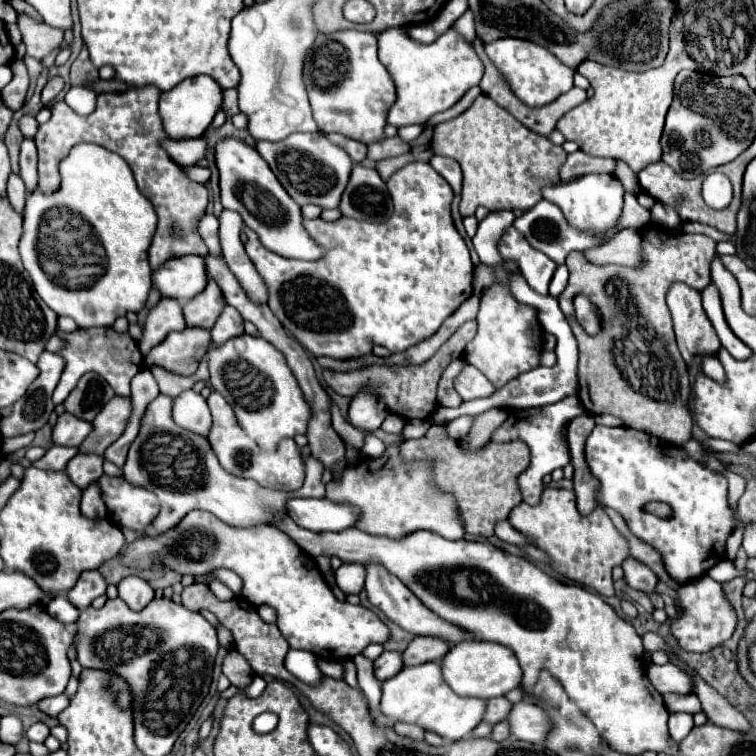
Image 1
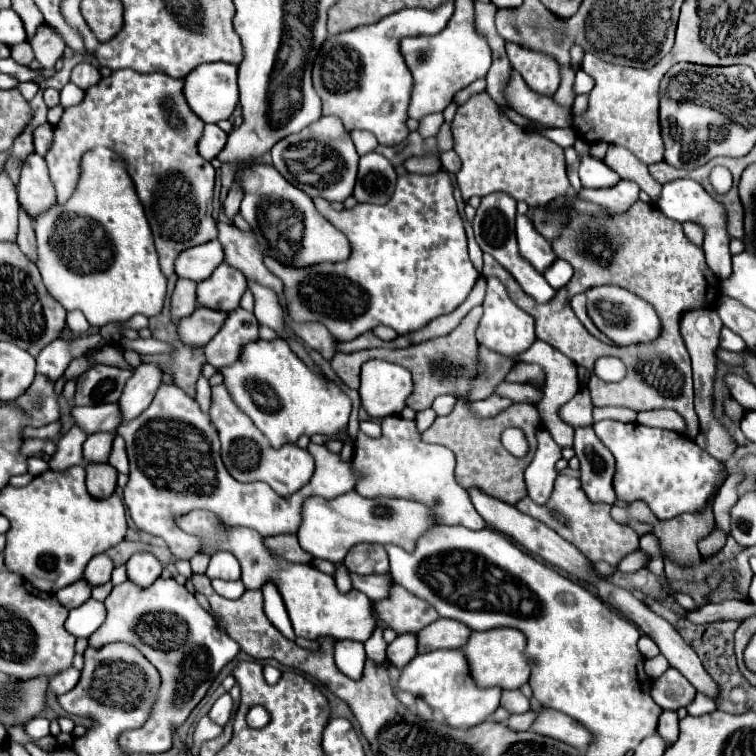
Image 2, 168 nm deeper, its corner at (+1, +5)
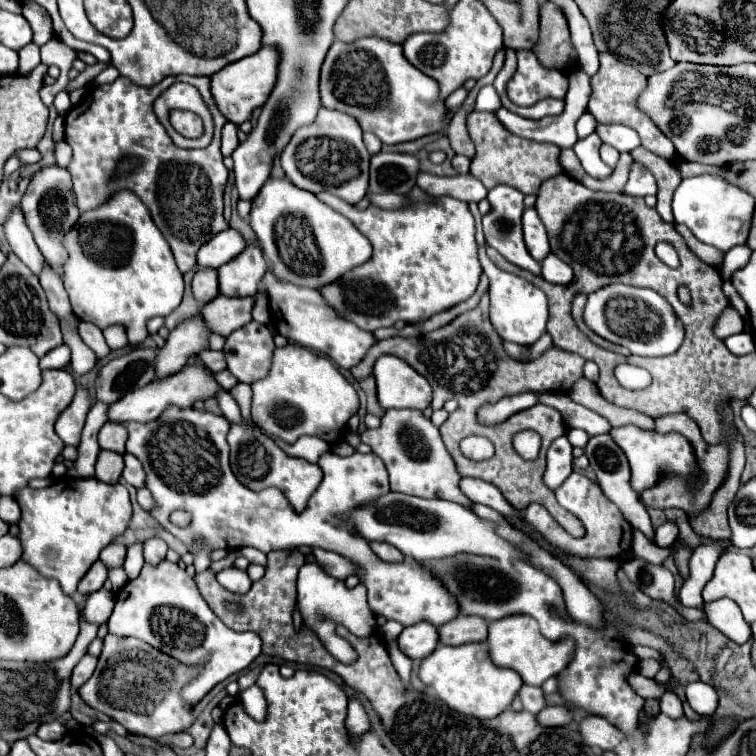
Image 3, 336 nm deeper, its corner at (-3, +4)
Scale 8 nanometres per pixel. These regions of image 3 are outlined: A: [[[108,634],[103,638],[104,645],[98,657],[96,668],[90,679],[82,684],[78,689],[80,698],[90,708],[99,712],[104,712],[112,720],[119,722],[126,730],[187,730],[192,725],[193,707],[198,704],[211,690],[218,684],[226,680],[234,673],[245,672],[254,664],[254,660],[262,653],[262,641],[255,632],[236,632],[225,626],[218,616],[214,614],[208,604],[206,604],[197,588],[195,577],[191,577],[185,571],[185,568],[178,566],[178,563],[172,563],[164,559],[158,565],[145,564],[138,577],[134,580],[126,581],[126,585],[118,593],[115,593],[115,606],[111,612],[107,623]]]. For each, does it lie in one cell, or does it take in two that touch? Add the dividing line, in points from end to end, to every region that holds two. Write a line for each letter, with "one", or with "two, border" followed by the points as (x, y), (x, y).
A: two, border (108, 634), (137, 637), (192, 667), (194, 674), (180, 691), (181, 699), (192, 707)

